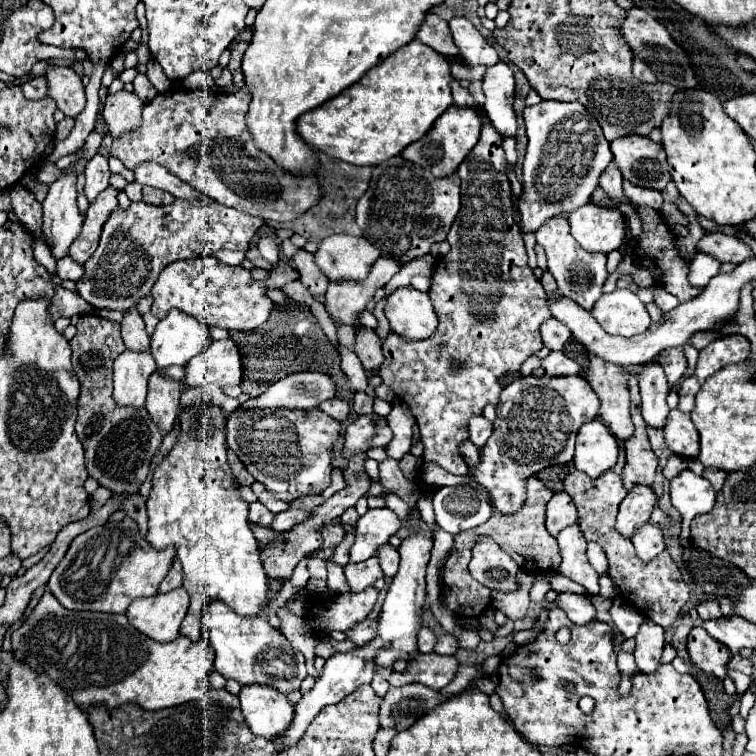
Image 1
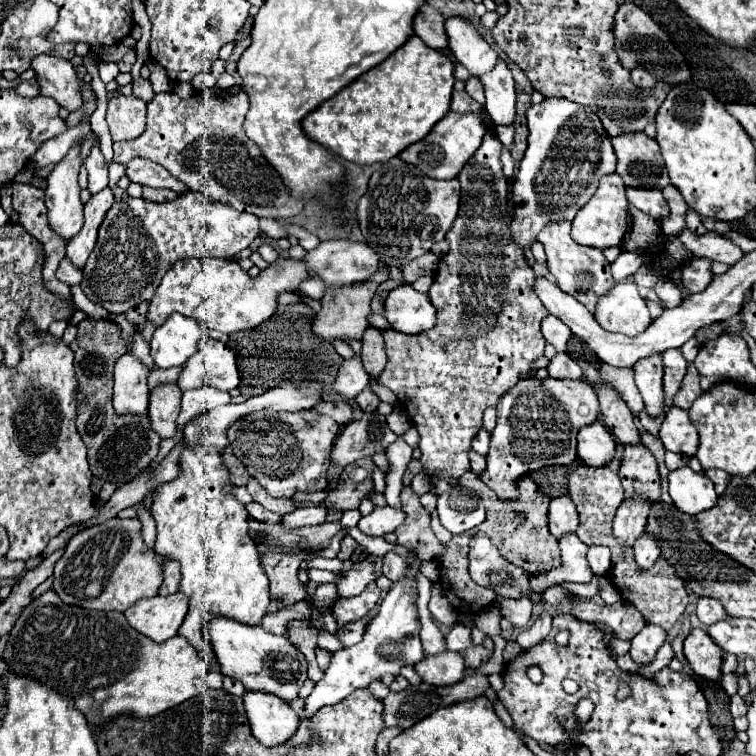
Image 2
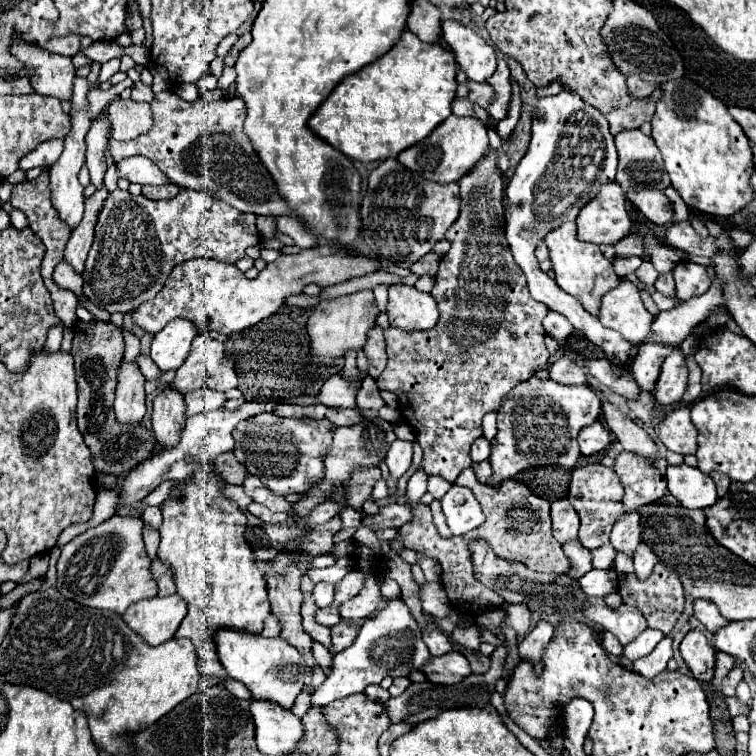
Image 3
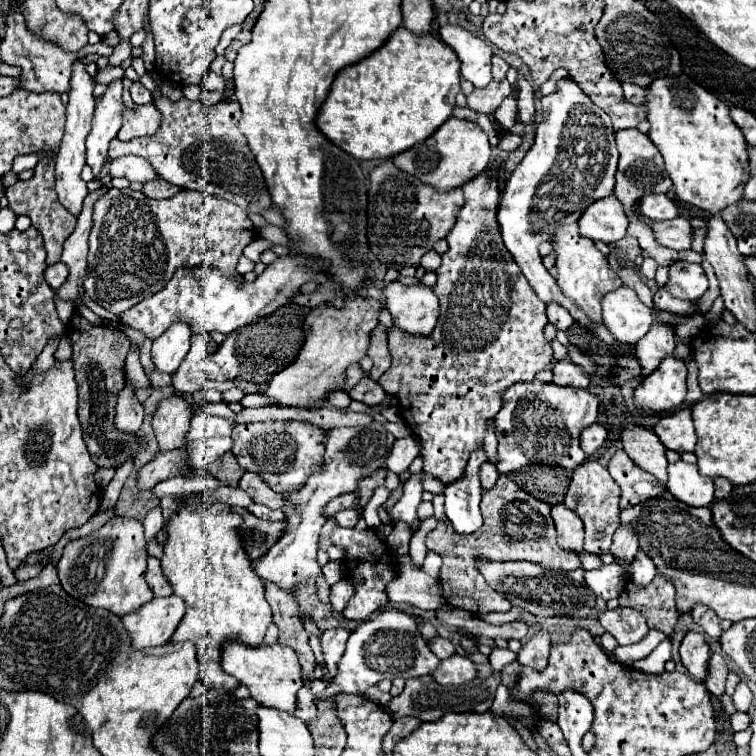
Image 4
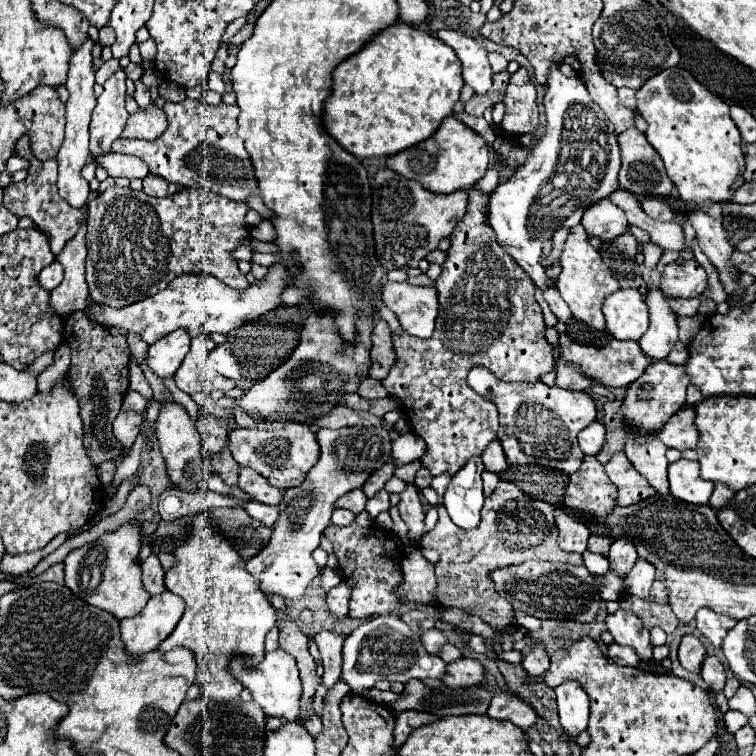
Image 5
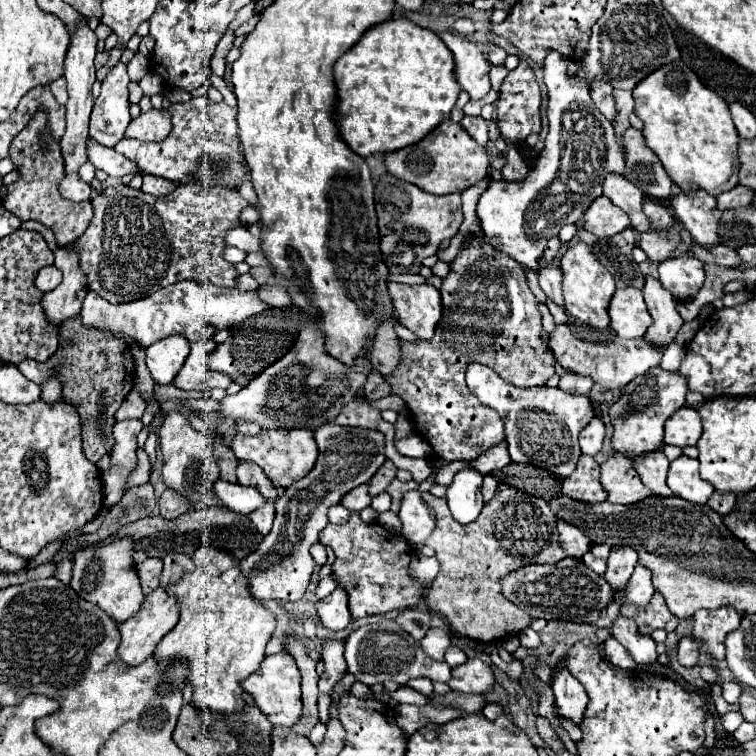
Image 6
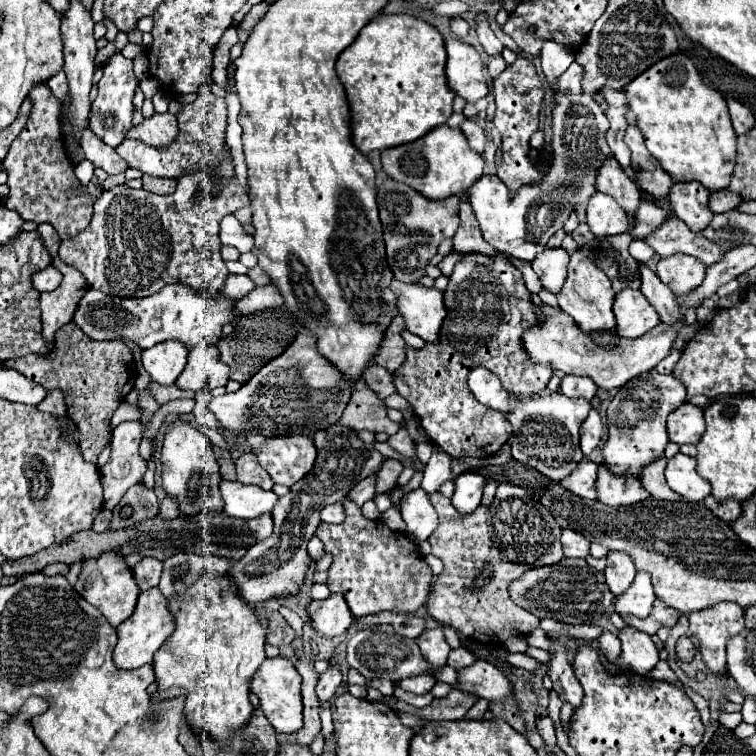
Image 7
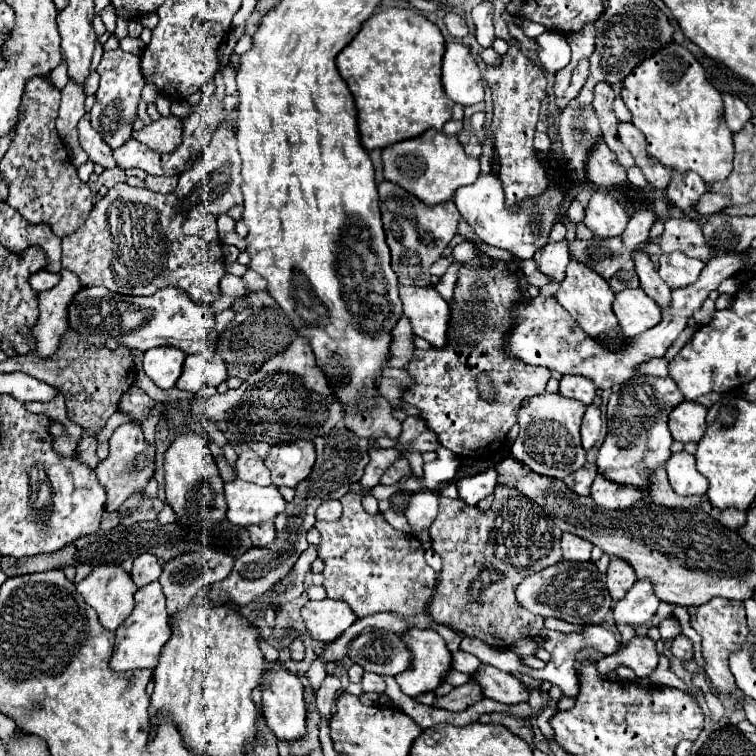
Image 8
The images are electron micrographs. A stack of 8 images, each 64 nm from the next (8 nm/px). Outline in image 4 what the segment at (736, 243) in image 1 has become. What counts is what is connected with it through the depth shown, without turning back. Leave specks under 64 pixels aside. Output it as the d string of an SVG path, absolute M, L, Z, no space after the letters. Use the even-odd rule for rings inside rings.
M634 210L638 214L638 220L642 220L644 224L648 224L654 232L654 240L666 248L672 250L690 250L690 240L692 240L692 228L690 222L682 216L674 218L674 220L666 220L666 222L650 222L650 218L642 218L642 214L638 210Z

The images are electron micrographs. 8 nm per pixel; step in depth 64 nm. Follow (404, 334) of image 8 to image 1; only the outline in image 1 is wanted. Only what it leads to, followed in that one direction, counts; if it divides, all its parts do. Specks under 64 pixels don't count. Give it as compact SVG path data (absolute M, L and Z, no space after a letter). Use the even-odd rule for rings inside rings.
M362 328L356 332L356 350L358 358L362 360L366 372L372 372L374 368L380 368L384 362L382 354L382 342L372 328Z

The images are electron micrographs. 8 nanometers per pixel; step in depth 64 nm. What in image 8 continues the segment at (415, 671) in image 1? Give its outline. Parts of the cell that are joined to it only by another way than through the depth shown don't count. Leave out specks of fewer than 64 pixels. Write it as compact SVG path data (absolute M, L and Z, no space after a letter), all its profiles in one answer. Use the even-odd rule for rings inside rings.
M482 664L480 670L474 674L474 678L480 682L484 688L484 696L504 702L504 704L518 704L518 702L528 702L530 688L522 684L514 674L502 672L494 666Z

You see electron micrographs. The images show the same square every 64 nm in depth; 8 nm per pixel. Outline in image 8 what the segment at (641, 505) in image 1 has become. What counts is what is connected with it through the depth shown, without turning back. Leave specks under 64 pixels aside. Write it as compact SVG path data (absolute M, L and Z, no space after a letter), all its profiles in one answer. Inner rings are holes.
M610 558L606 576L608 576L608 592L614 602L622 600L626 596L626 590L630 590L630 586L634 586L636 582L634 570L620 558Z

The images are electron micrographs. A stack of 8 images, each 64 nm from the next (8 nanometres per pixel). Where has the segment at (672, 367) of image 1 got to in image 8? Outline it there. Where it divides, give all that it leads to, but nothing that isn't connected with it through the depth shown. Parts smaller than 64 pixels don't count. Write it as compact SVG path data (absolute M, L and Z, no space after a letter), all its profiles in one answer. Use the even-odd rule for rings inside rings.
M632 376L618 392L612 392L608 400L608 434L596 458L598 472L614 484L638 488L644 500L648 500L654 470L664 466L672 456L670 446L674 440L668 428L668 414L682 400L684 396L670 376Z

